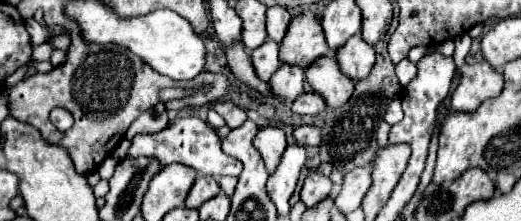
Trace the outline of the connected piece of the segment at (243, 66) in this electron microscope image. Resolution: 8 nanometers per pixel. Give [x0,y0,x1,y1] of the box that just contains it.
[224,42,272,96]

